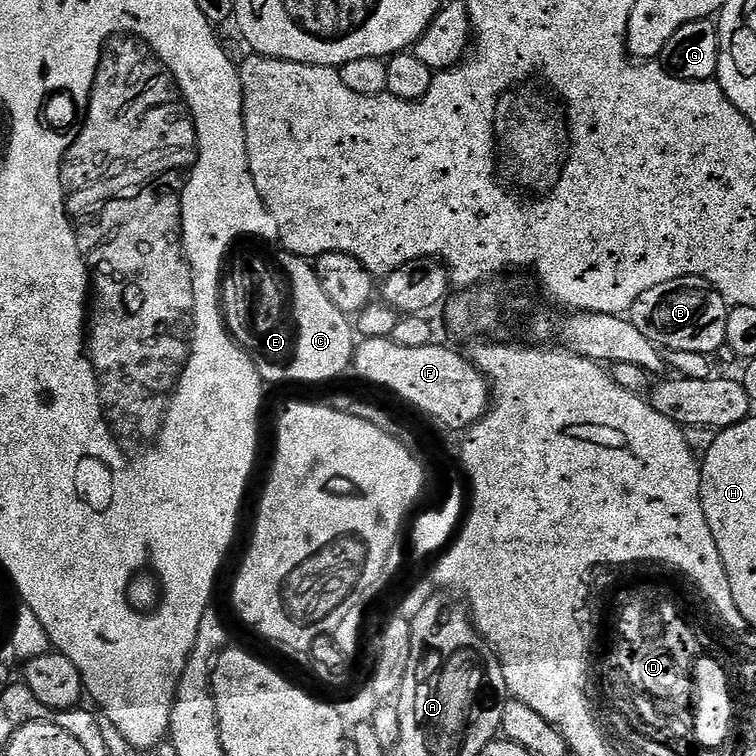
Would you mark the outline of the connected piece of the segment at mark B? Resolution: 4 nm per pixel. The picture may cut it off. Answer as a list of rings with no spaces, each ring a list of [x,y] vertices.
[[[687,276],[674,282],[662,282],[654,290],[646,290],[634,302],[630,319],[650,342],[672,352],[689,352],[692,356],[708,356],[726,345],[726,318],[730,305],[703,276]]]

